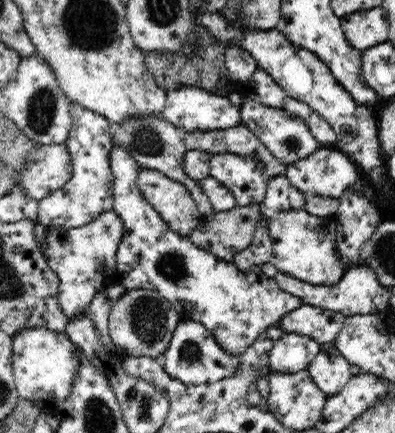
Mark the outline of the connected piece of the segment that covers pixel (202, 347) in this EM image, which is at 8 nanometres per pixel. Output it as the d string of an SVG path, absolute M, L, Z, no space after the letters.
M182 319L174 336L168 344L168 350L164 352L165 364L162 369L174 379L178 379L186 384L210 384L224 378L232 378L240 368L240 357L226 353L216 337L208 332L204 324L194 320Z

